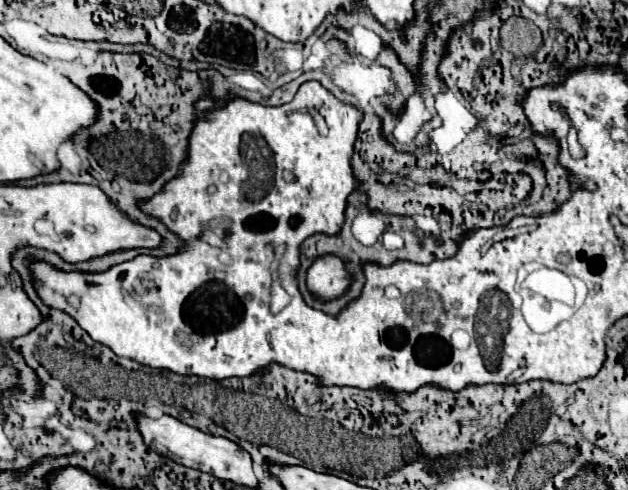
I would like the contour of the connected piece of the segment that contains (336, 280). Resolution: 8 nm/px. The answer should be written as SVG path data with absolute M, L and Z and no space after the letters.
M324 256L314 262L314 266L308 268L308 288L320 296L322 300L336 298L340 292L344 292L350 284L350 276L344 270L344 264L336 256Z

